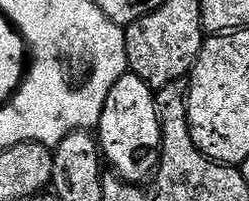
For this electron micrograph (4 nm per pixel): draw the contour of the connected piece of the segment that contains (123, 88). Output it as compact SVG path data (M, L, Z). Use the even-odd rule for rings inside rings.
M126 72L121 75L111 88L105 101L105 111L101 113L99 127L100 153L104 161L117 166L116 173L121 178L126 174L133 174L137 166L141 166L141 154L154 146L156 151L162 149L163 118L159 113L159 102L153 99L154 87L144 82L138 74Z

